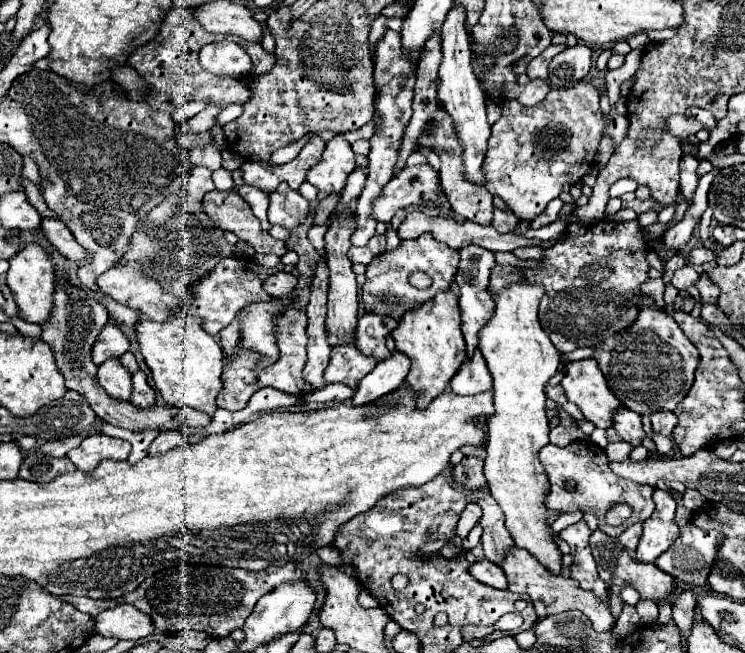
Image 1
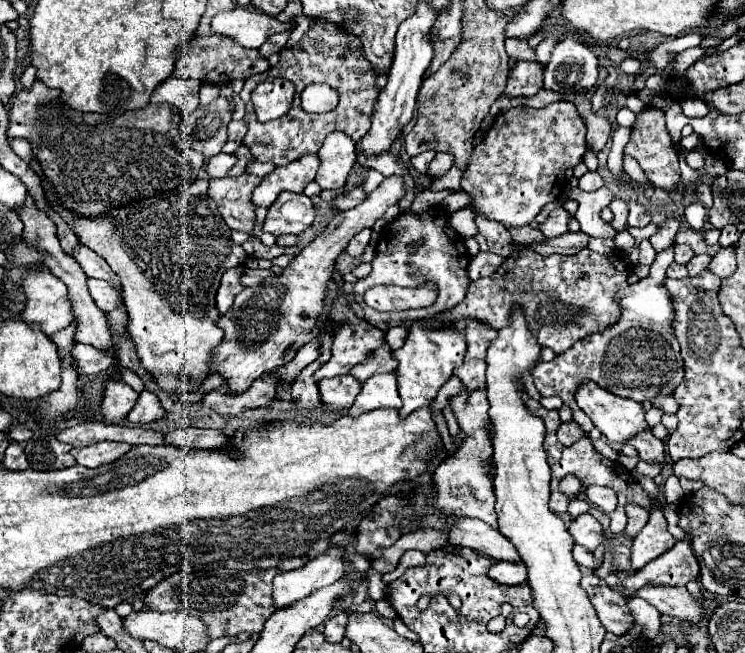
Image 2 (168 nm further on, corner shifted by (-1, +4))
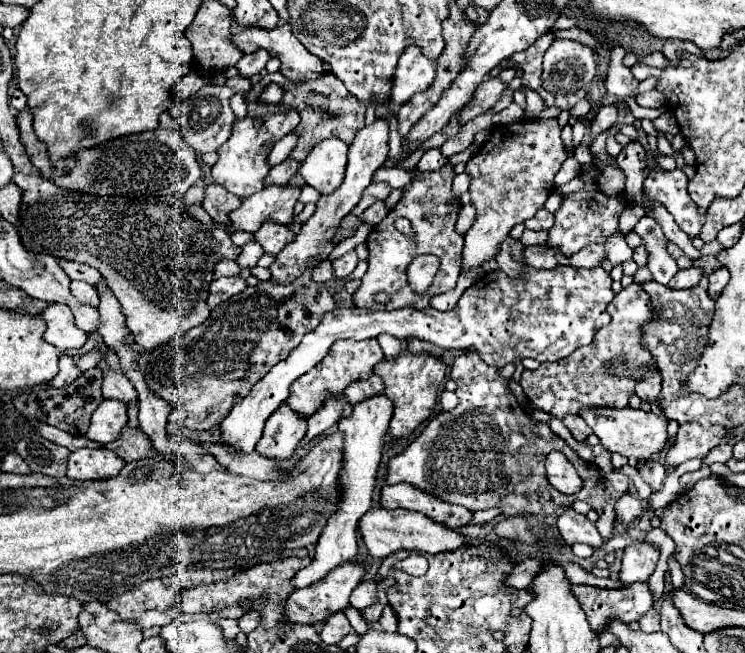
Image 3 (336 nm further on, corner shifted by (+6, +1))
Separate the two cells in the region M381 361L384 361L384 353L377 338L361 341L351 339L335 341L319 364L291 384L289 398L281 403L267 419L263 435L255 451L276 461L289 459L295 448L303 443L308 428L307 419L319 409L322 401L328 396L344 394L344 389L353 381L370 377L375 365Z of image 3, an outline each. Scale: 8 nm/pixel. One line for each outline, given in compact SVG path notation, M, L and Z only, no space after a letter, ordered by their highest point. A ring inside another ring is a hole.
M377 338L361 341L337 340L334 345L331 345L328 353L323 356L319 364L315 365L308 373L295 379L294 383L291 384L286 403L290 404L291 409L294 409L295 412L309 418L319 409L326 397L344 394L344 389L353 381L370 377L375 365L378 365L381 361L384 361L384 353Z
M281 403L267 419L255 451L276 461L289 459L295 448L303 443L308 428L307 419L291 409L290 404Z

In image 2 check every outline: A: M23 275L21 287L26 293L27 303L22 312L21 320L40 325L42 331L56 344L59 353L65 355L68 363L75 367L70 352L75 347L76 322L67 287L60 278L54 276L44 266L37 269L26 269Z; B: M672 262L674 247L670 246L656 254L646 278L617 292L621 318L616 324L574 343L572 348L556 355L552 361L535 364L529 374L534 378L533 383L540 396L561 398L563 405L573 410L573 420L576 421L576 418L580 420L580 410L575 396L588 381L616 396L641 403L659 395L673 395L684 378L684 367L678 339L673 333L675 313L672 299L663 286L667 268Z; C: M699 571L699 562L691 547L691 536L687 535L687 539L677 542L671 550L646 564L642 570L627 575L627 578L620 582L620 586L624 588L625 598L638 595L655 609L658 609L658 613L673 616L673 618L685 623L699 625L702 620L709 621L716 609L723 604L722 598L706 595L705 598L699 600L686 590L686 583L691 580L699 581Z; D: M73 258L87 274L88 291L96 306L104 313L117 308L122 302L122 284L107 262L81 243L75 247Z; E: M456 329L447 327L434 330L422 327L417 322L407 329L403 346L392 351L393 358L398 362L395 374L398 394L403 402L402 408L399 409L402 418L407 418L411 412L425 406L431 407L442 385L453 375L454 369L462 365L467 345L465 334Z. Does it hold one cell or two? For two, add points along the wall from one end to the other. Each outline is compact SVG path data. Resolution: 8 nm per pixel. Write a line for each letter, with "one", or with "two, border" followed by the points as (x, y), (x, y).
A: two, border (74, 321), (61, 329), (49, 336)
B: one
C: two, border (684, 587), (682, 585), (647, 584), (637, 594)
D: two, border (87, 277), (105, 279), (115, 289), (120, 290)
E: one

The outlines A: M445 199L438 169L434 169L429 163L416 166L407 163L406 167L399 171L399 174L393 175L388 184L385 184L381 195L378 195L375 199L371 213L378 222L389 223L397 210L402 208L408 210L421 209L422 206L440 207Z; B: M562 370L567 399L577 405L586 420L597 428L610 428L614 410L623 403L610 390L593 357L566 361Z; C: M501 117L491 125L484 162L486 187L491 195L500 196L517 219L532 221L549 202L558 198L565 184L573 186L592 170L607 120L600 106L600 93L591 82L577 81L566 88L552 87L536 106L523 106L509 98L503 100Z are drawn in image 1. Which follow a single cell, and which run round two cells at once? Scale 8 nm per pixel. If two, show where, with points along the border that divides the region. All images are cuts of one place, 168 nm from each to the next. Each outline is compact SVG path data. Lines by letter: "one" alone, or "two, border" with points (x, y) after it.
A: one
B: one
C: one

